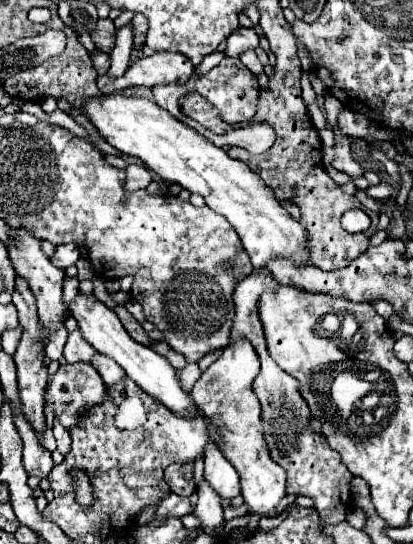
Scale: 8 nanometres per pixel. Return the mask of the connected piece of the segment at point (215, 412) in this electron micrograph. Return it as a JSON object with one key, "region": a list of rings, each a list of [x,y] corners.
{"region":[[[244,338],[230,342],[220,358],[202,372],[200,380],[192,388],[194,402],[206,412],[206,418],[216,424],[216,428],[226,436],[226,448],[220,448],[222,454],[230,460],[230,464],[240,474],[244,504],[250,508],[250,514],[258,514],[260,518],[276,516],[278,504],[286,496],[286,472],[270,458],[270,450],[264,438],[262,428],[262,408],[260,400],[254,394],[252,382],[260,372],[258,354],[252,344]]]}

